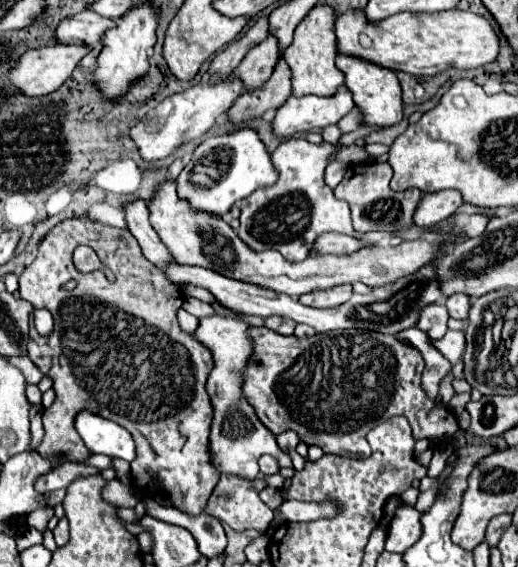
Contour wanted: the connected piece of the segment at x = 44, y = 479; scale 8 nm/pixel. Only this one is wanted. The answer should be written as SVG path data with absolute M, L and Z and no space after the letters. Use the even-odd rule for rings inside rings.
M67 464L67 466L59 466L55 470L51 470L49 474L41 476L41 486L35 486L35 490L39 494L51 492L51 490L59 490L59 488L67 488L69 482L73 482L75 478L85 478L91 474L101 474L99 468L93 466L85 466L85 464Z

